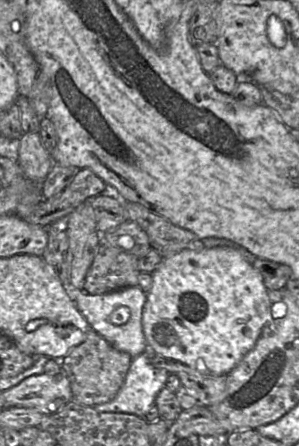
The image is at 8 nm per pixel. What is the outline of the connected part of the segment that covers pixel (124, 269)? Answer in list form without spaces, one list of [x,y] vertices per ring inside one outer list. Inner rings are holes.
[[[100,240],[97,253],[86,274],[83,291],[101,295],[138,286],[138,257],[124,253]]]

